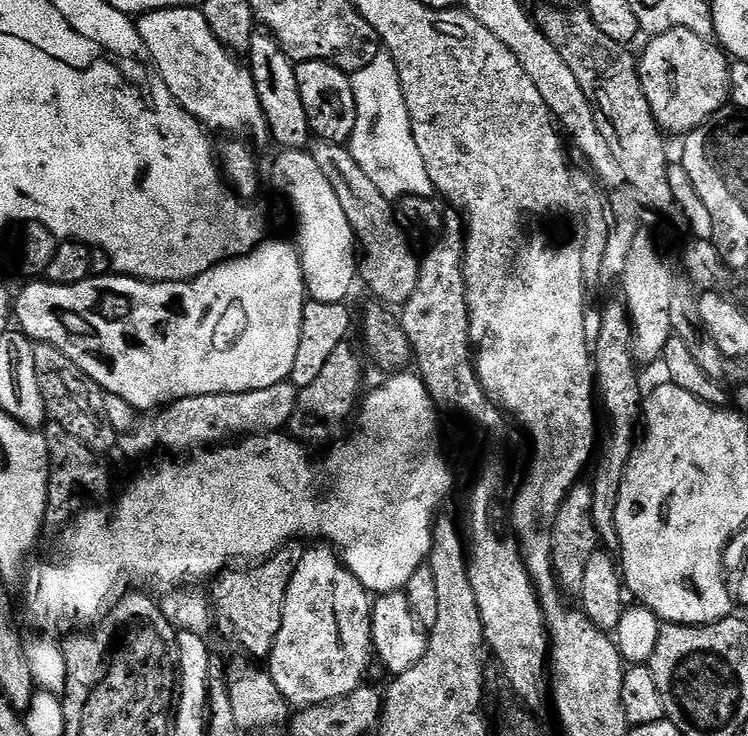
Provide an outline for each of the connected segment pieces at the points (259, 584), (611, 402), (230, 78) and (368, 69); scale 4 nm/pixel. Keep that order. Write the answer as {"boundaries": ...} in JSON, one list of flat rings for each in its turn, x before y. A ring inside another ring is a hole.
{"boundaries":[[[284,550,277,552,259,566,252,566,256,568,249,572,229,571,221,575,218,580,220,585,210,592,210,600,214,605,215,631,220,631,220,636,226,643,241,648,248,656,267,658,272,653,272,644,278,638,278,630,282,630,282,610,294,567,293,557,288,557,286,553],[244,600,248,600,245,612]],[[616,296,604,308,600,330,597,338,595,335,592,350,596,392,601,407,603,411,605,408,613,426,612,442,606,452,604,468,597,474,595,480,592,480,593,516,599,543,612,552,617,551,620,546,616,522,618,496,621,494,622,482,625,480,625,471,638,447,643,407,646,403,646,394,642,392,642,386,636,374,638,366,632,355,632,335,626,301,623,297]],[[199,7,159,8,145,12,136,20,136,29,142,34,142,42,170,94,174,94,178,103,205,129,244,134,240,132,248,128,254,139,269,139,268,123,258,102,251,70,236,65,237,57,214,38,214,30,210,30]],[[381,50,378,58,370,62,370,66,362,66,362,70,351,73,352,89,356,99,356,111,361,117,368,119,368,132,372,137,368,140,368,160,366,167,370,178,385,194,401,198,408,195,433,195,432,179,426,170,426,162,422,162,422,154,418,154,418,146,414,142,412,123,406,110,406,102,400,85,400,75,392,55]]]}

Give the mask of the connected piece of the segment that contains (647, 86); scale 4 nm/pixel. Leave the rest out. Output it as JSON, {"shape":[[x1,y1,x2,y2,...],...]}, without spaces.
{"shape":[[685,28,666,30,666,34,653,36,647,42,644,53,638,56,640,81,646,102,650,102,650,110,665,133,693,132,729,103,732,64,719,43]]}

